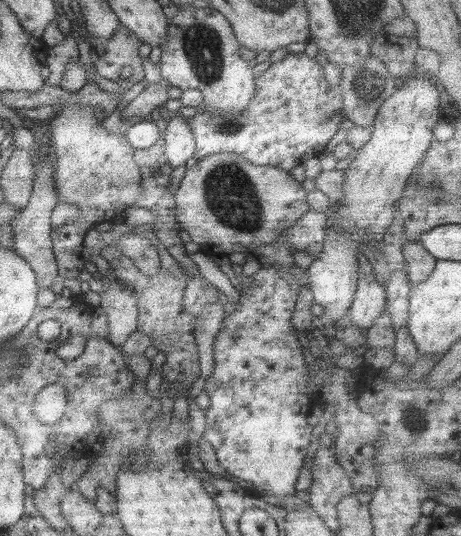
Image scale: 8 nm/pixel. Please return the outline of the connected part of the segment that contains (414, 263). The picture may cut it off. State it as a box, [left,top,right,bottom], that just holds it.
[402,239,436,285]

